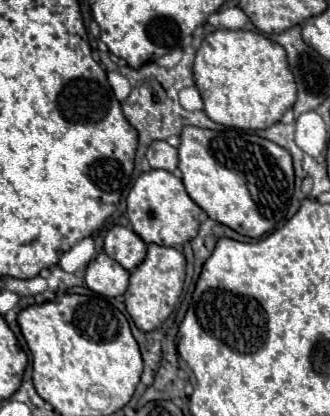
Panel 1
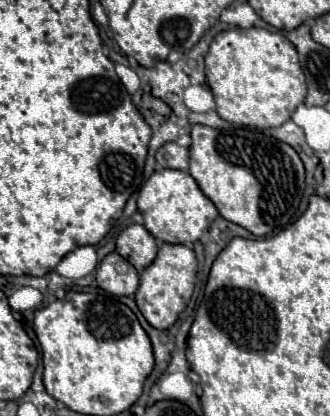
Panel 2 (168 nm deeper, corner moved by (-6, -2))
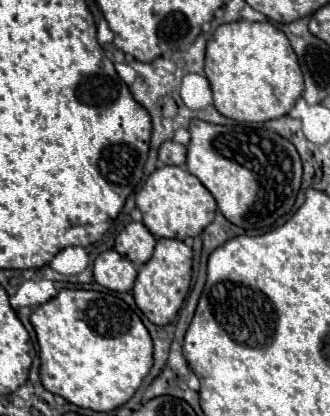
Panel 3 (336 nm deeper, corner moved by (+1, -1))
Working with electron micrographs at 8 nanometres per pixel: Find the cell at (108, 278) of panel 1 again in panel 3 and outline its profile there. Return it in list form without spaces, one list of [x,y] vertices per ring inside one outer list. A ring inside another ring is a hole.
[[[114,249],[102,253],[94,261],[94,279],[110,291],[130,291],[134,287],[138,269]]]

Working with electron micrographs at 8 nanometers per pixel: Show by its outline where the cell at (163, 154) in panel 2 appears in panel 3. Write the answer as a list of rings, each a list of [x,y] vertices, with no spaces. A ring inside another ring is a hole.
[[[166,141],[158,151],[158,159],[166,165],[186,167],[186,147],[176,141]]]

